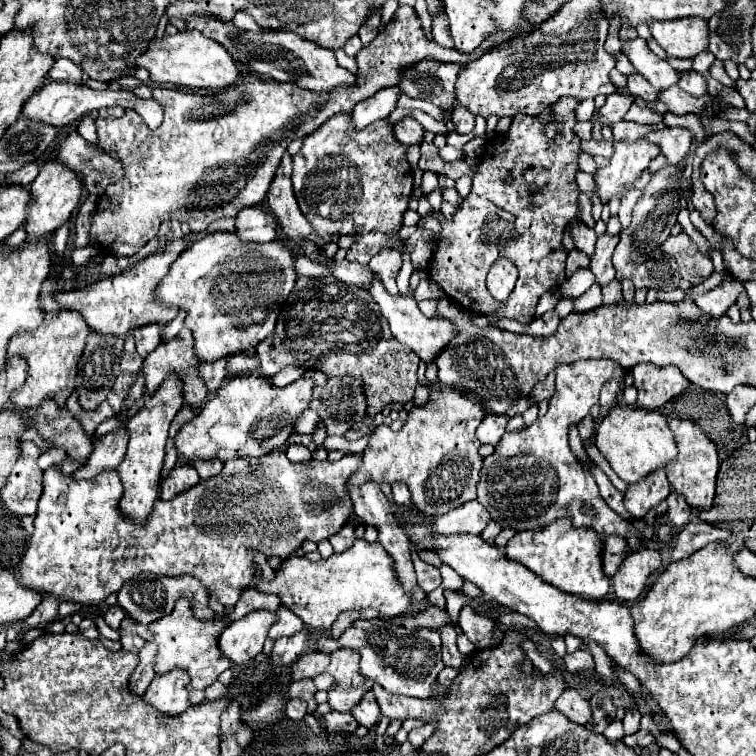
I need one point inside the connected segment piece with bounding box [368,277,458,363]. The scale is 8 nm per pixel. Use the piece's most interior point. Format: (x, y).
(426, 337)

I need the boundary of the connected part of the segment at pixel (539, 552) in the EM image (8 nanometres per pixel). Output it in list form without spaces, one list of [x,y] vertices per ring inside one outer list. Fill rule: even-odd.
[[[558,519],[550,523],[550,527],[516,533],[506,545],[506,555],[530,567],[546,583],[552,583],[564,593],[584,599],[604,599],[610,589],[610,579],[602,571],[602,549],[604,541],[596,531],[590,531],[588,527],[574,527],[570,519]]]

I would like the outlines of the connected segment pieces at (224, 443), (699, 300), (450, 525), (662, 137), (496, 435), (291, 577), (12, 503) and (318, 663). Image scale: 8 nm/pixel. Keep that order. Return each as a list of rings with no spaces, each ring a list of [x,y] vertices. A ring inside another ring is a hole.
[[[236,375],[226,381],[216,395],[212,395],[200,413],[186,423],[176,441],[176,449],[184,461],[192,459],[236,459],[236,457],[260,457],[270,451],[278,451],[286,445],[288,437],[294,433],[296,419],[308,409],[312,401],[312,379],[298,379],[286,387],[276,387],[268,377]]]
[[[728,279],[718,287],[706,293],[692,293],[694,303],[706,315],[714,315],[716,319],[728,311],[730,305],[736,303],[736,297],[744,291],[744,283],[738,279]]]
[[[468,501],[462,507],[448,511],[446,515],[434,517],[434,531],[442,535],[452,535],[458,531],[480,535],[488,523],[490,523],[490,513],[486,511],[486,507],[482,507],[482,503],[478,501]]]
[[[666,127],[666,129],[658,129],[648,133],[646,137],[652,143],[660,145],[660,151],[666,155],[666,161],[670,165],[682,161],[692,145],[692,133],[684,127]]]
[[[488,413],[480,427],[478,427],[478,439],[480,443],[490,443],[490,445],[496,445],[504,431],[506,431],[506,423],[508,423],[508,417],[506,415],[496,415],[496,413]]]
[[[356,539],[354,545],[344,553],[334,553],[318,563],[312,563],[300,555],[292,555],[276,571],[274,581],[268,583],[262,579],[256,587],[264,593],[278,595],[282,605],[296,613],[308,627],[324,631],[332,627],[334,619],[338,619],[342,611],[350,609],[372,607],[386,619],[414,613],[410,595],[402,589],[402,583],[398,583],[398,577],[394,575],[394,561],[390,561],[390,555],[386,555],[386,549],[378,541],[368,543],[364,539]]]
[[[22,441],[20,451],[22,451],[22,455],[18,457],[18,463],[14,465],[14,469],[8,477],[8,483],[2,491],[2,501],[16,515],[36,515],[36,505],[42,495],[42,469],[36,463],[40,451],[32,441]]]
[[[306,655],[306,657],[300,657],[294,665],[292,665],[292,671],[290,671],[290,677],[292,681],[300,681],[304,677],[314,677],[318,673],[322,673],[328,665],[328,655]]]

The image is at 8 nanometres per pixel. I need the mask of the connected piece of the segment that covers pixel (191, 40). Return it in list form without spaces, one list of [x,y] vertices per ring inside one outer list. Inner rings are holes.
[[[178,31],[176,35],[164,35],[164,39],[150,41],[150,47],[134,61],[134,67],[144,67],[150,73],[150,81],[158,85],[176,85],[176,87],[194,87],[194,89],[212,89],[222,91],[238,83],[240,69],[230,53],[216,41],[204,37],[200,31]]]

